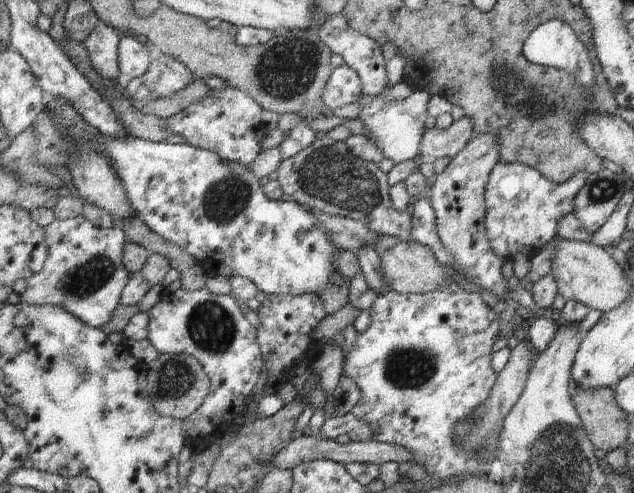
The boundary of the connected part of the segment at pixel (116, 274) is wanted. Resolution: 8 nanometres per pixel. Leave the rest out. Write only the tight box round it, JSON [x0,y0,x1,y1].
[20,215,130,329]

